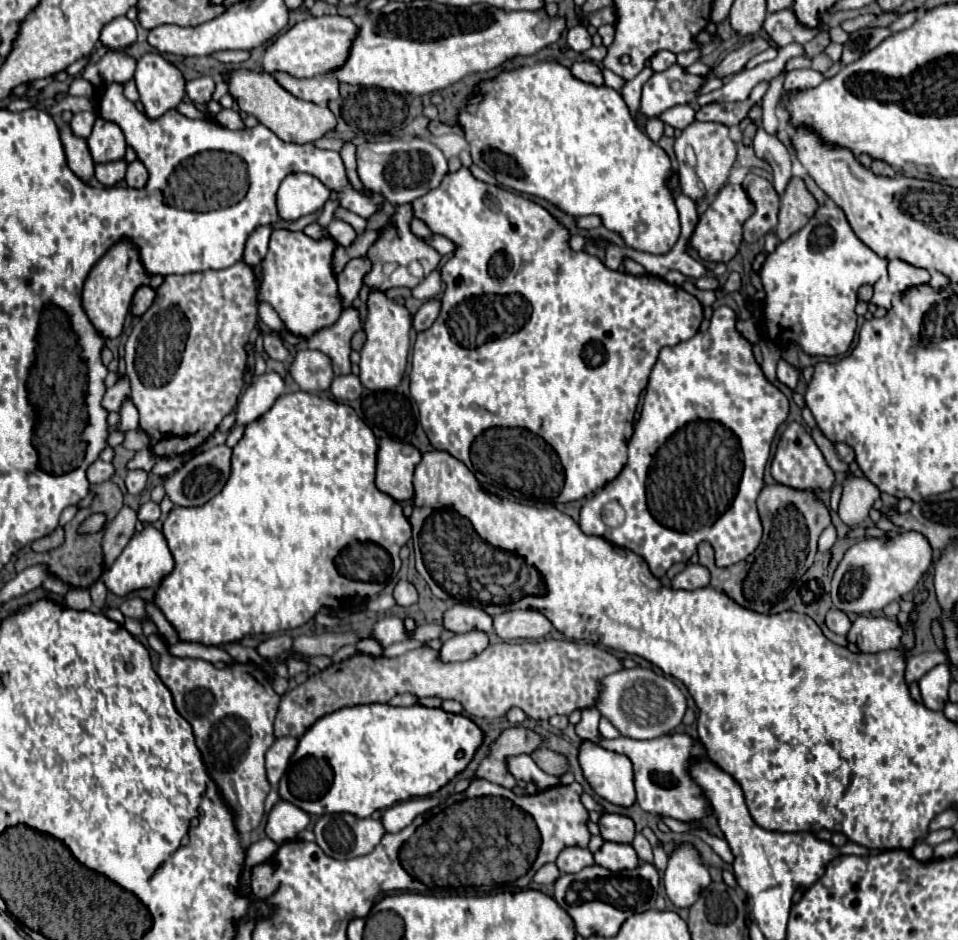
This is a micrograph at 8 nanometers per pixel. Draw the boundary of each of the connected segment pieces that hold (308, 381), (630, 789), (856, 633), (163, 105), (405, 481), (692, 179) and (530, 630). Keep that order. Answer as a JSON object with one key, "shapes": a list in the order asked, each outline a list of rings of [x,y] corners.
{"shapes":[[[[299,350],[289,368],[293,380],[305,392],[323,392],[333,380],[331,358],[319,350]]],[[[583,742],[579,748],[579,764],[591,788],[611,804],[631,806],[635,802],[633,766],[623,754]]],[[[857,616],[851,624],[847,640],[853,642],[861,652],[881,652],[901,646],[903,628],[891,618],[875,616]]],[[[145,54],[137,60],[135,84],[149,118],[159,118],[185,98],[183,72],[161,54]]],[[[381,438],[377,452],[377,488],[397,502],[411,500],[415,496],[411,482],[413,470],[419,462],[421,452],[413,444]]],[[[693,122],[675,140],[675,156],[679,160],[679,182],[681,192],[691,200],[701,196],[715,196],[717,190],[727,182],[729,170],[735,162],[735,142],[729,136],[729,128],[717,122]]],[[[511,610],[495,616],[493,628],[501,640],[537,640],[547,636],[553,626],[543,614],[537,614],[537,610]]]]}

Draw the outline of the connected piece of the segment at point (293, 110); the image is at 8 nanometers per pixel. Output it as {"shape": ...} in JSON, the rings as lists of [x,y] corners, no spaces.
{"shape":[[[239,70],[231,72],[229,76],[231,96],[237,100],[241,112],[255,116],[263,126],[273,130],[281,140],[293,142],[293,144],[309,144],[323,138],[327,132],[335,130],[337,118],[327,106],[317,106],[313,102],[305,102],[289,94],[271,74],[265,72],[251,72],[251,70]]]}

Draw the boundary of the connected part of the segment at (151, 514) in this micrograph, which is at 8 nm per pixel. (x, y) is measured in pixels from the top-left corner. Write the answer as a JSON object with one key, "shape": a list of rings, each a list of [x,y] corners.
{"shape":[[[145,502],[141,508],[139,508],[139,520],[143,524],[153,524],[155,520],[159,520],[161,516],[161,510],[155,502]]]}

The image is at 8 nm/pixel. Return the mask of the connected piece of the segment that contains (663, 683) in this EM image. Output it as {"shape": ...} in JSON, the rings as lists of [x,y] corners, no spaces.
{"shape":[[[623,668],[617,674],[601,680],[601,698],[595,708],[601,712],[601,716],[609,718],[623,736],[651,740],[673,732],[673,728],[683,722],[687,698],[671,680],[657,676],[653,670]]]}

